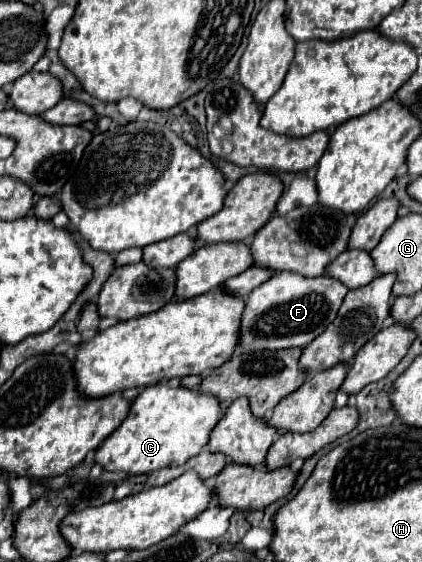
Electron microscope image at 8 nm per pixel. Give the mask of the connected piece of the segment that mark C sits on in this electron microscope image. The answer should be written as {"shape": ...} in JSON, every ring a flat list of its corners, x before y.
{"shape":[[155,384,141,390,141,394,133,400,131,410,123,424,97,448,97,464,101,464,107,472,127,472,129,476,135,474,151,474,159,468,167,466,179,466,185,464,189,458,197,456,209,442,211,430,217,426,219,418,223,416,221,402,205,392,189,390,183,386,169,386,169,384]]}

